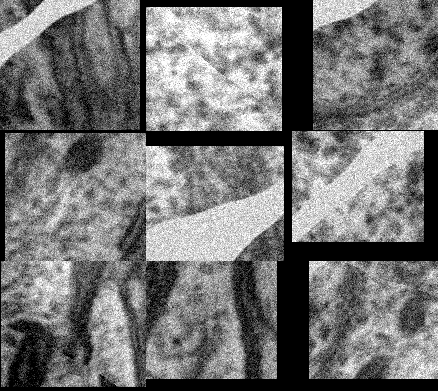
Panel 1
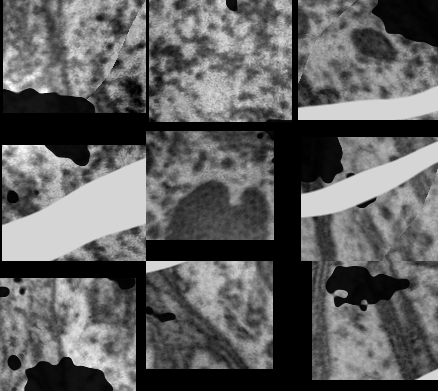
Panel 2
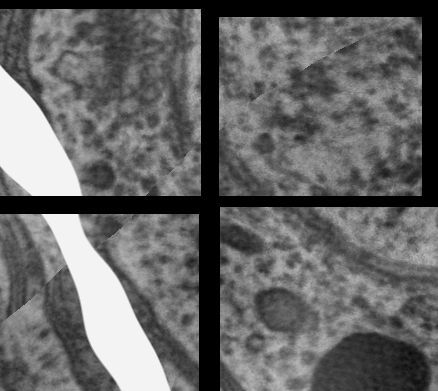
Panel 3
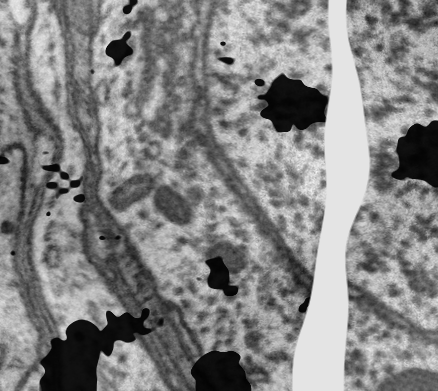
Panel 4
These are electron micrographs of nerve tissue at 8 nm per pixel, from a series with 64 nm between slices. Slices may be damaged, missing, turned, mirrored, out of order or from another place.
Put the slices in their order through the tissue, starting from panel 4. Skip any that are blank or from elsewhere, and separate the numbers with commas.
4, 1, 2, 3

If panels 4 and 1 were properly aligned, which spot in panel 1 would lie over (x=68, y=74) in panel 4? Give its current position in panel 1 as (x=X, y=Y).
(x=89, y=83)

